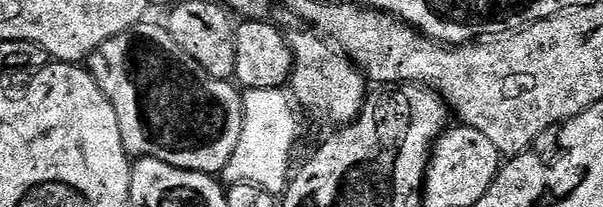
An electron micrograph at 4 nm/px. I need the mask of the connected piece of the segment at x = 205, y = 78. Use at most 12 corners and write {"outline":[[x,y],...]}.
{"outline":[[163,24],[86,68],[133,158],[223,174],[244,99]]}

